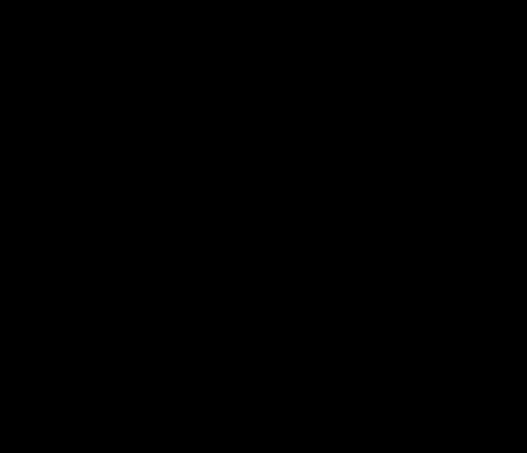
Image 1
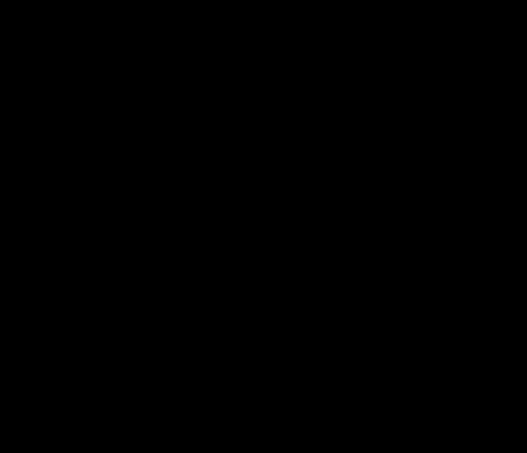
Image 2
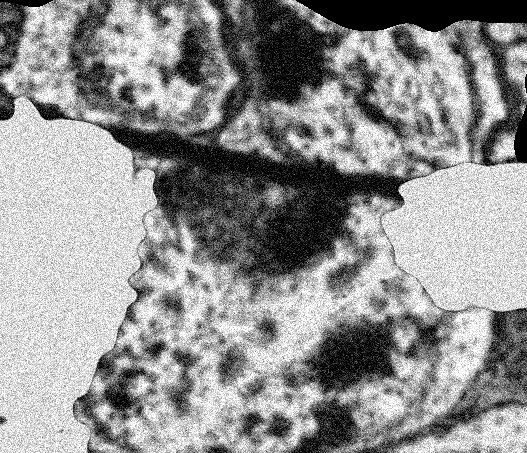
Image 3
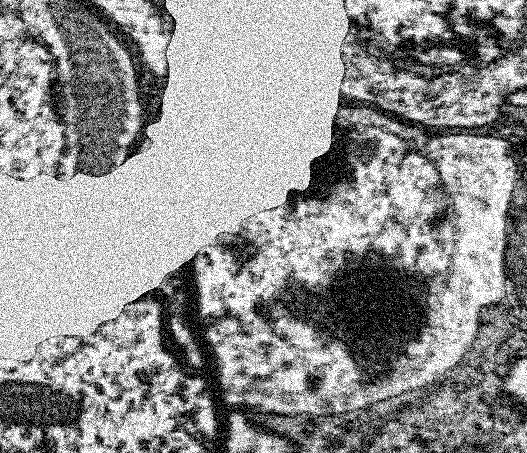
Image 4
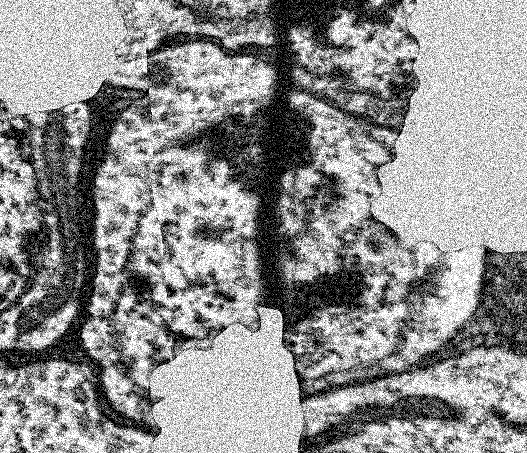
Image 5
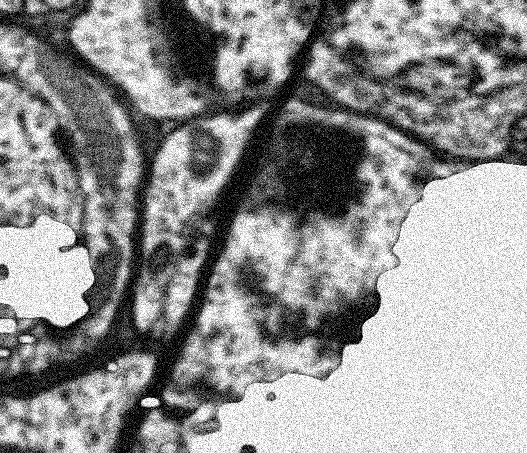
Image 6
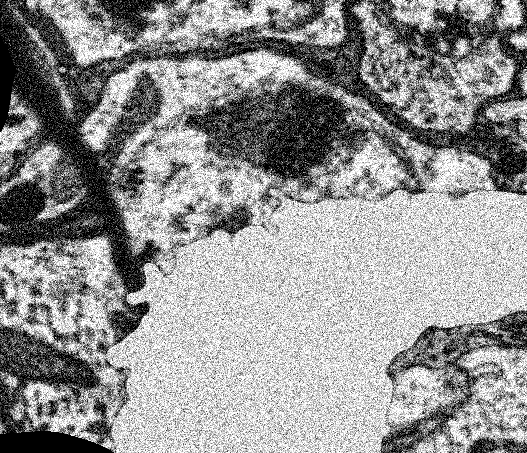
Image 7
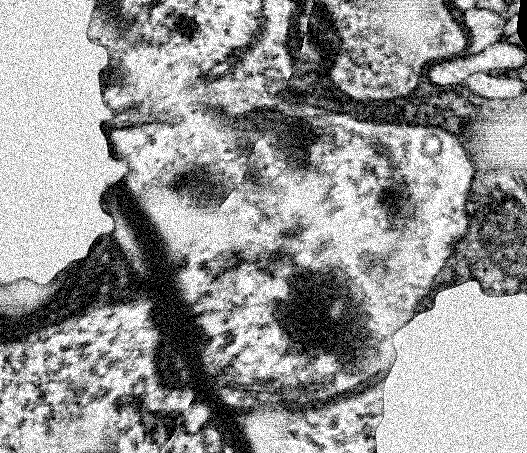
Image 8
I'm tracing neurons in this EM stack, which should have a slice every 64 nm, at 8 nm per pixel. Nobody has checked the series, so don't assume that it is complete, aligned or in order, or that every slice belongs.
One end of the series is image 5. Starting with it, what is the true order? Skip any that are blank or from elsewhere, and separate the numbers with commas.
5, 3, 6, 4, 7, 8

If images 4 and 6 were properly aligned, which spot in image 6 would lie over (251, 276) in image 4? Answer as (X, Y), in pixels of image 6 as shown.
(260, 299)

